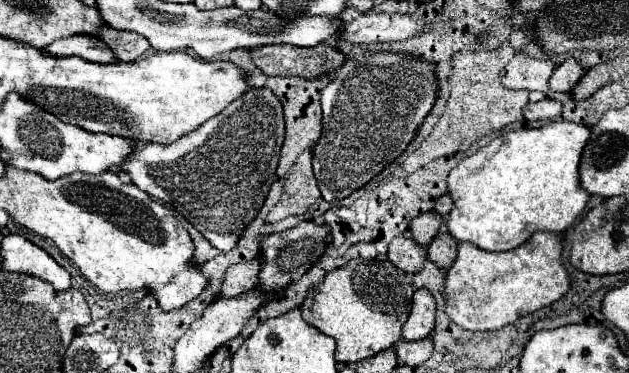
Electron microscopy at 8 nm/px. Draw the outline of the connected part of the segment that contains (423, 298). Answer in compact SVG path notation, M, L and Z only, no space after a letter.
M416 290L414 306L402 328L402 338L404 340L422 340L422 338L430 336L430 332L434 328L434 312L436 312L436 302L430 296L430 292Z

